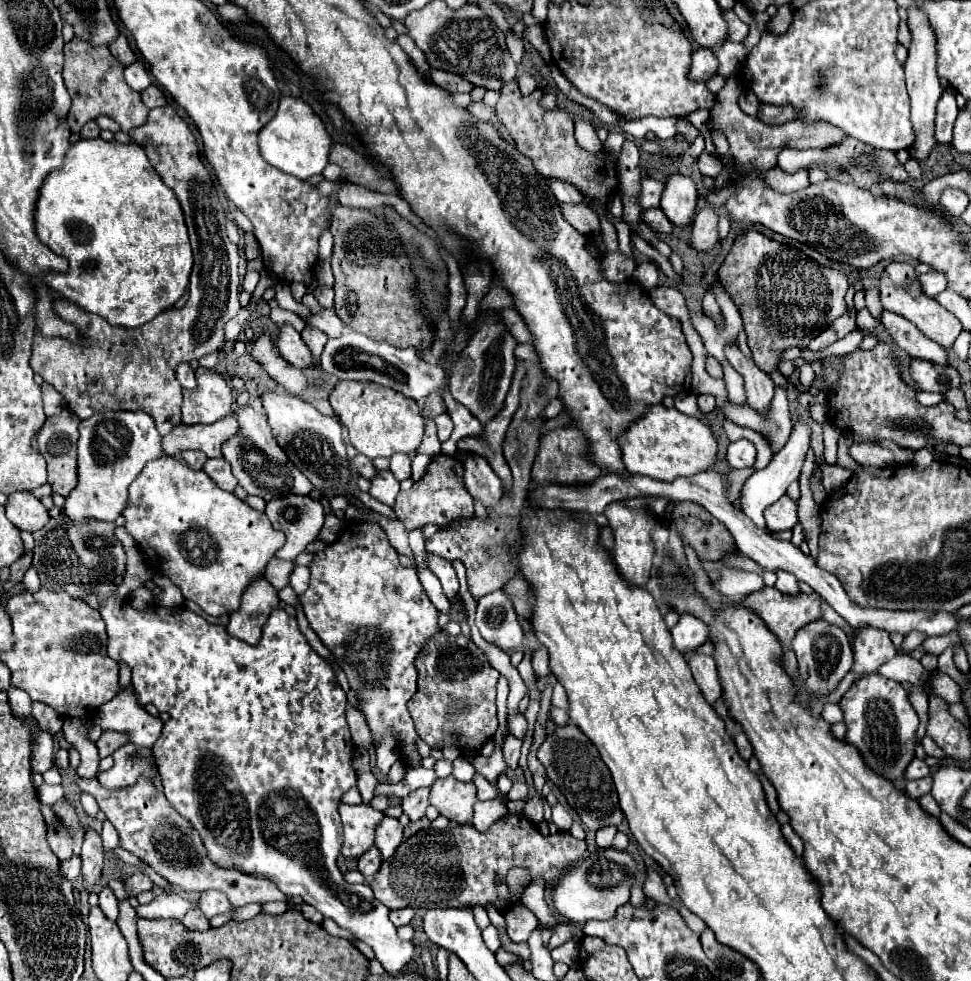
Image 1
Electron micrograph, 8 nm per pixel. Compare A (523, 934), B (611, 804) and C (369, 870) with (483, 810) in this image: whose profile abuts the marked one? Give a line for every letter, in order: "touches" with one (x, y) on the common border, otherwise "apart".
A: apart
B: apart
C: apart

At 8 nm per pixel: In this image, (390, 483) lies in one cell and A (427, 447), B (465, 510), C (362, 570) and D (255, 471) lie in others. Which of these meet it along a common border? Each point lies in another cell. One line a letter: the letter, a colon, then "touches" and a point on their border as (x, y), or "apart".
A: apart
B: touches (396, 497)
C: apart
D: apart

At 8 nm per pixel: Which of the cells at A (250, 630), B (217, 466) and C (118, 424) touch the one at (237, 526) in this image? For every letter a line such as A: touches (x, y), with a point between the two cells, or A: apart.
A: touches (243, 592)
B: touches (215, 482)
C: touches (135, 479)

